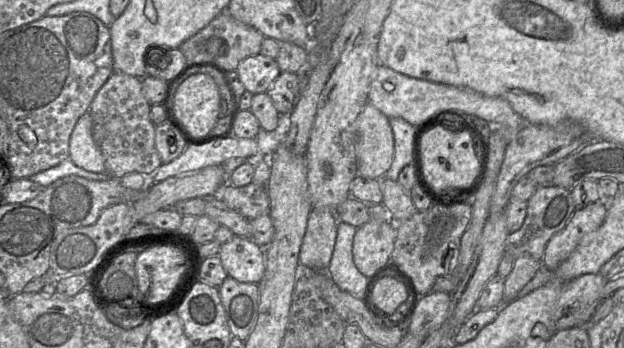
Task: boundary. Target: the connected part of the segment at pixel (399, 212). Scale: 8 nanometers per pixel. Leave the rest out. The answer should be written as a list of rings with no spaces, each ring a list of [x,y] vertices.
[[[386,176],[379,180],[383,194],[382,204],[389,210],[394,222],[404,221],[418,211],[409,191],[405,190],[398,181],[390,180]]]

